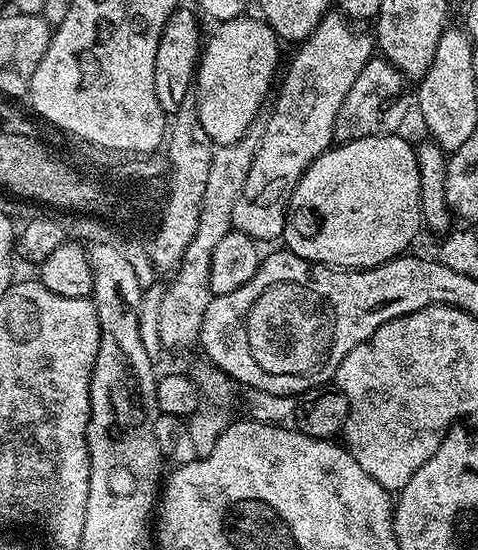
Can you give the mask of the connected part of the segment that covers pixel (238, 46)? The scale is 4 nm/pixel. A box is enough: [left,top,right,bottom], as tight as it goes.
[196,17,280,147]

